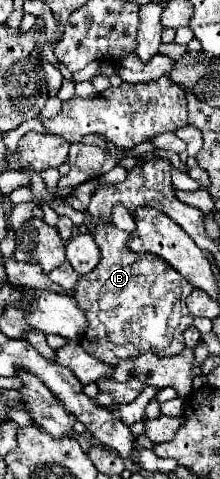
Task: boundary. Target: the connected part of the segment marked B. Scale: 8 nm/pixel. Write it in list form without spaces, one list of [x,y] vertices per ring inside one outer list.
[[[89,216],[87,220],[89,232],[95,238],[99,250],[101,250],[101,262],[85,276],[79,278],[75,286],[75,300],[81,302],[81,306],[87,310],[89,326],[85,330],[85,336],[81,338],[81,344],[87,352],[95,354],[99,360],[107,364],[117,364],[119,358],[133,358],[145,352],[157,352],[159,356],[175,356],[183,350],[183,330],[193,324],[193,314],[185,306],[185,298],[193,290],[193,286],[181,278],[165,260],[153,254],[135,254],[129,250],[127,240],[129,234],[115,228],[111,222],[103,222],[101,218]]]

